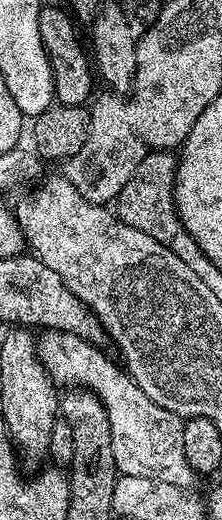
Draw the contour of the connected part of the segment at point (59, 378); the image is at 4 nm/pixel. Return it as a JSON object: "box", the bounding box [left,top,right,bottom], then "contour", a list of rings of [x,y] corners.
{"box":[36,330,196,489],"contour":[[[46,330],[41,335],[36,340],[36,351],[55,385],[66,390],[89,390],[104,406],[108,426],[112,426],[112,454],[116,454],[119,473],[147,476],[172,486],[193,489],[196,470],[184,454],[183,417],[156,406],[156,402],[152,402],[152,398],[148,398],[148,394],[130,379],[130,373],[119,365],[118,369],[102,353],[101,347],[70,332]]]}

